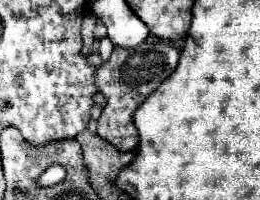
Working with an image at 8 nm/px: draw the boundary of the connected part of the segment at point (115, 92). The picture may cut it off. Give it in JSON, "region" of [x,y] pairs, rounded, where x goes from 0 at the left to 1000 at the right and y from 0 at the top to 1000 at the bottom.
{"region":[[[558,205],[512,245],[442,235],[419,305],[396,305],[381,335],[365,335],[365,425],[412,495],[412,525],[396,535],[396,565],[381,585],[373,675],[419,705],[458,755],[512,755],[535,725],[535,665],[512,615],[512,565],[565,495],[565,475],[588,465],[673,355],[681,315],[688,255],[658,215]]]}

